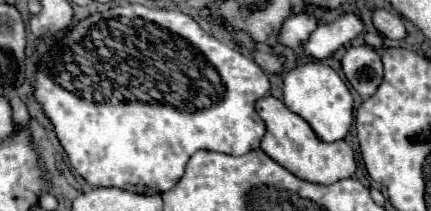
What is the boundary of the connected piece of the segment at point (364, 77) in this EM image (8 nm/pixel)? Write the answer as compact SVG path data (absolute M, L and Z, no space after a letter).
M367 44L351 46L347 48L341 64L349 84L361 98L369 98L375 94L383 80L383 64L375 48Z

